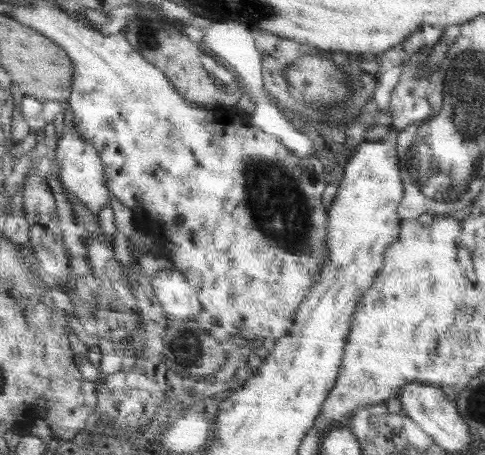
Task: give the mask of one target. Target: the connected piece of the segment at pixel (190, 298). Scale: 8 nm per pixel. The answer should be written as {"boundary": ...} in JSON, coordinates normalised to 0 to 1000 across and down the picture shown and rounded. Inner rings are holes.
{"boundary":[[[332,593],[309,624],[344,697],[386,701],[419,684],[398,629],[369,593]]]}

